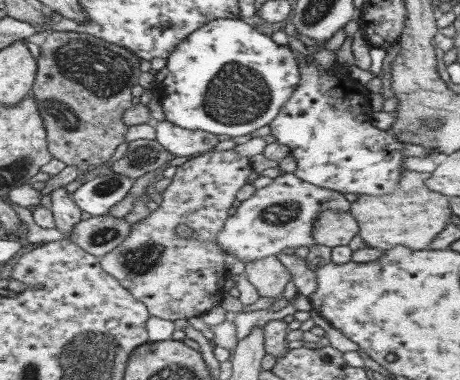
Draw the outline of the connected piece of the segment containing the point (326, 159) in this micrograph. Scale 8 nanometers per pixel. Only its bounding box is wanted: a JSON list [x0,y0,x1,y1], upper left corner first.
[266,51,407,196]

